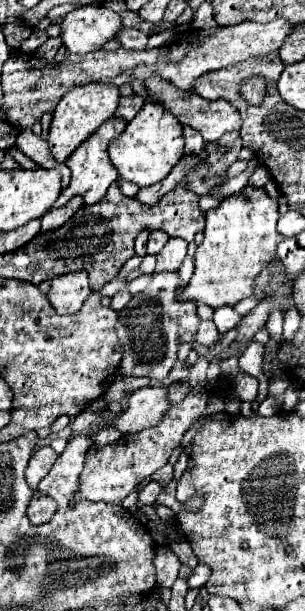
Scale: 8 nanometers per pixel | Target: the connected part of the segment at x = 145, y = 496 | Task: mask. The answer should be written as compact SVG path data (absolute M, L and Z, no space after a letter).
M150 481L150 483L140 491L140 495L138 495L138 505L140 505L140 507L152 505L152 503L156 501L156 497L158 497L160 491L162 491L162 487L160 487L156 481Z

